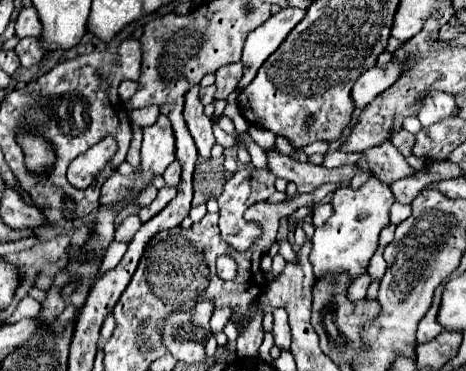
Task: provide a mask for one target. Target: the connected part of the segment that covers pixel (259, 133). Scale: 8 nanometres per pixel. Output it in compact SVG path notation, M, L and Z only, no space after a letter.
M250 125L248 129L248 135L254 139L256 145L260 145L264 151L270 151L270 149L276 149L276 135L268 129L262 129L262 127L254 127Z

